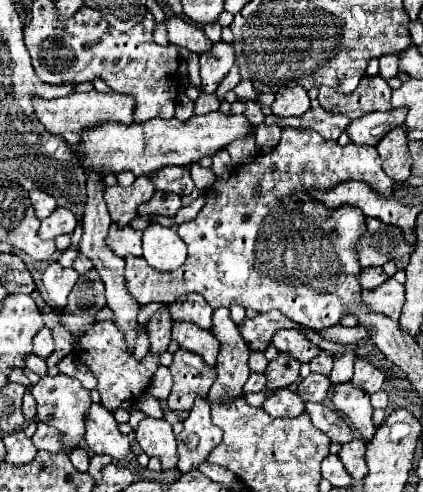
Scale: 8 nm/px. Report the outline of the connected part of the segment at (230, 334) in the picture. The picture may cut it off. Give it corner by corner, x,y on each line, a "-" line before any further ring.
224,307
214,311
214,323
210,331
220,341
220,355
216,361
218,379
208,393
208,401
212,405
242,397
242,387
250,375
250,349
240,337
236,323
230,319
230,311

